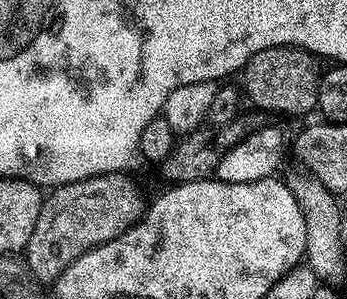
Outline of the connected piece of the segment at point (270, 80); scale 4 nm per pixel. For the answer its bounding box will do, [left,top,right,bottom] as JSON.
[240,46,319,114]

